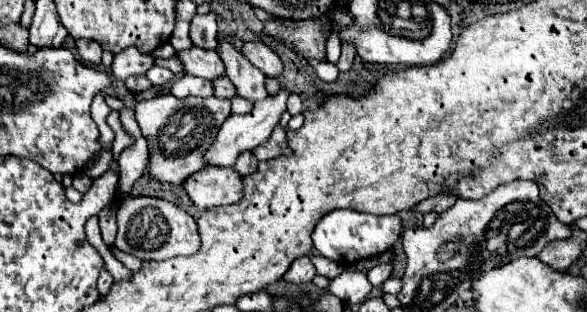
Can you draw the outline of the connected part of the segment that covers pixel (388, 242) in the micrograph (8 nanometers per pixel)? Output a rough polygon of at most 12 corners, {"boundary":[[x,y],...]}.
{"boundary":[[333,210],[313,246],[341,266],[391,250],[395,214]]}

